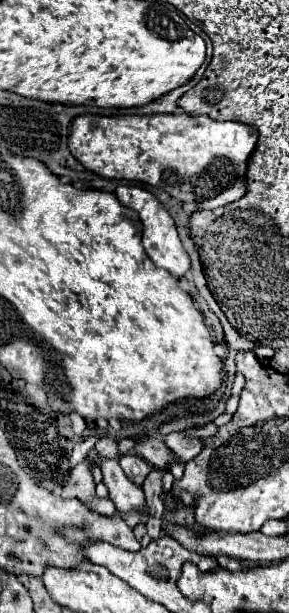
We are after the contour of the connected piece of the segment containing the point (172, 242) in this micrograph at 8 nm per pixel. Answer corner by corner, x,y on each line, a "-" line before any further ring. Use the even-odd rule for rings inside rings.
118,186
116,196
126,208
130,208
130,210
134,210
138,214
138,218
140,218
140,222
144,226
142,228
142,246
144,246
148,258
158,268
168,270
176,278
182,278
190,268
190,258
182,248
182,242
180,242
180,236
178,236
178,230
176,230
176,224
174,224
172,216
164,210
160,200
152,192
140,188
140,186

